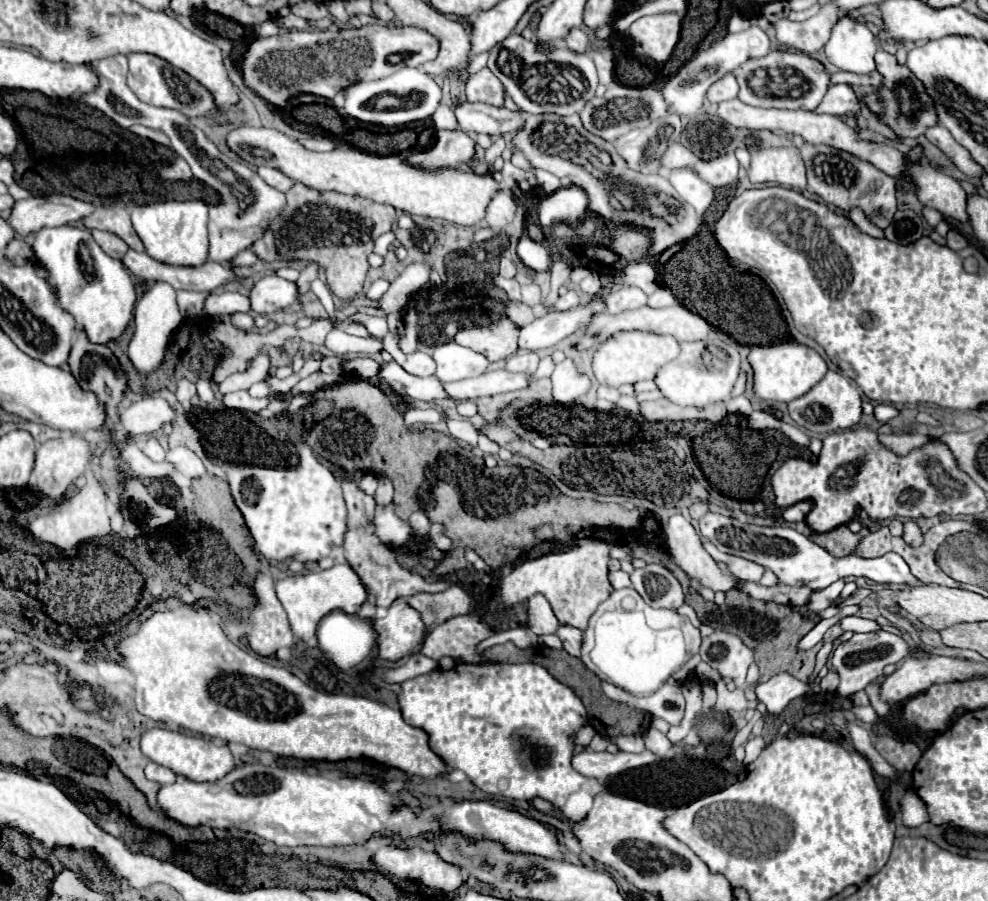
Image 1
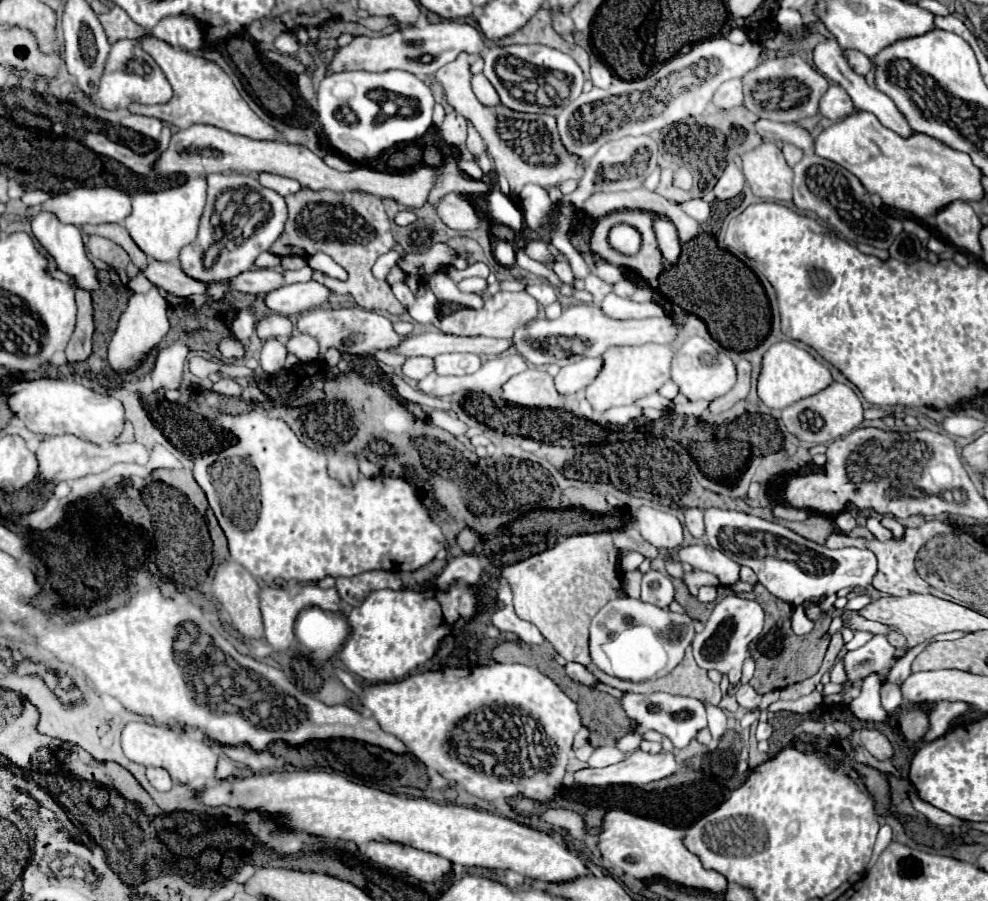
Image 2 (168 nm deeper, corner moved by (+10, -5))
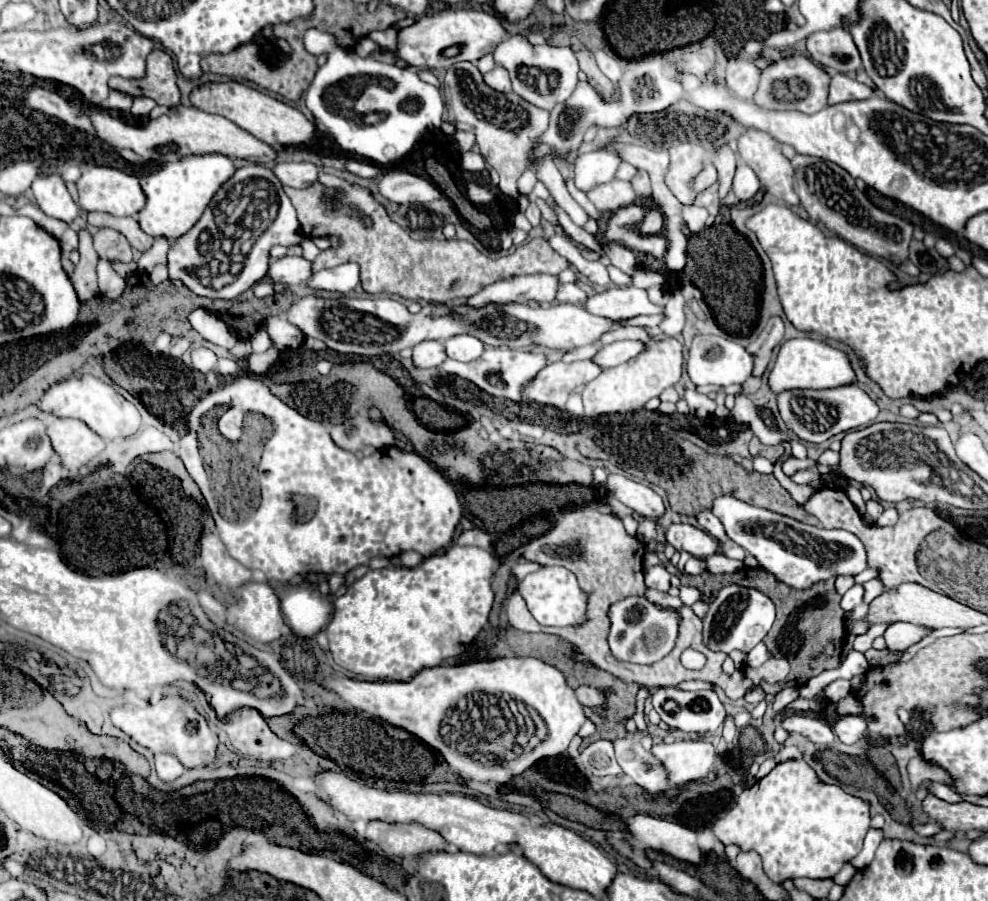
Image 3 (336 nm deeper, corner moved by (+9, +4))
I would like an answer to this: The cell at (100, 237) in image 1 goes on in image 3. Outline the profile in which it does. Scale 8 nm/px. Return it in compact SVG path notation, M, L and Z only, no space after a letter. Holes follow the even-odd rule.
M97 229L93 235L95 251L101 259L109 261L131 261L129 241L115 229Z

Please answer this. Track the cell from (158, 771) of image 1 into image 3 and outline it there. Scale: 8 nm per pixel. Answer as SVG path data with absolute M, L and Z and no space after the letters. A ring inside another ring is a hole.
M169 753L155 755L155 767L157 767L157 775L163 781L173 781L185 773L185 767L179 763L179 759L175 755L169 755Z

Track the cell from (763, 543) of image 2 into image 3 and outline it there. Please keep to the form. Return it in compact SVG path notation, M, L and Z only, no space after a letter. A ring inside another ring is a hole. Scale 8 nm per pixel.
M731 495L717 497L711 511L737 545L755 555L763 569L795 589L807 589L817 581L825 581L837 575L857 575L867 569L865 547L849 531L807 525L769 509L749 505Z

